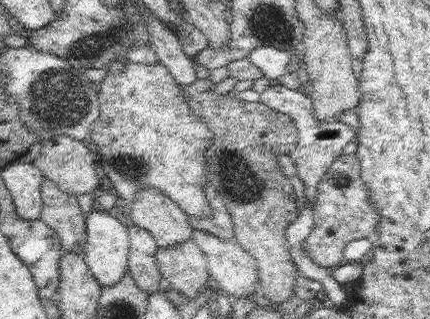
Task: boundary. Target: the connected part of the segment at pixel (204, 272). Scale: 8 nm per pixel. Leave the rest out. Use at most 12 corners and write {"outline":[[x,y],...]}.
{"outline":[[193,238],[158,248],[165,286],[187,298],[213,284]]}

